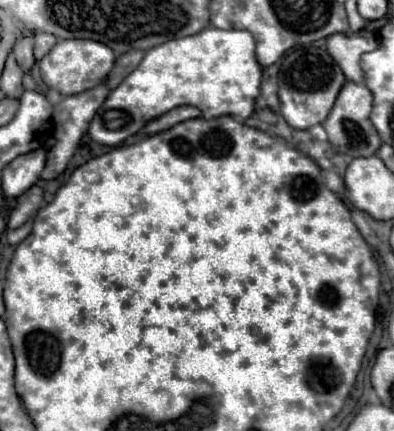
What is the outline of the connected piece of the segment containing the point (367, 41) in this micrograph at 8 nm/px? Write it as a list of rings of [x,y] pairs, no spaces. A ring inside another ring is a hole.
[[[367,31],[359,33],[335,33],[327,39],[327,51],[329,55],[341,65],[347,81],[363,81],[363,69],[361,69],[361,55],[369,53],[377,47],[375,35]]]

